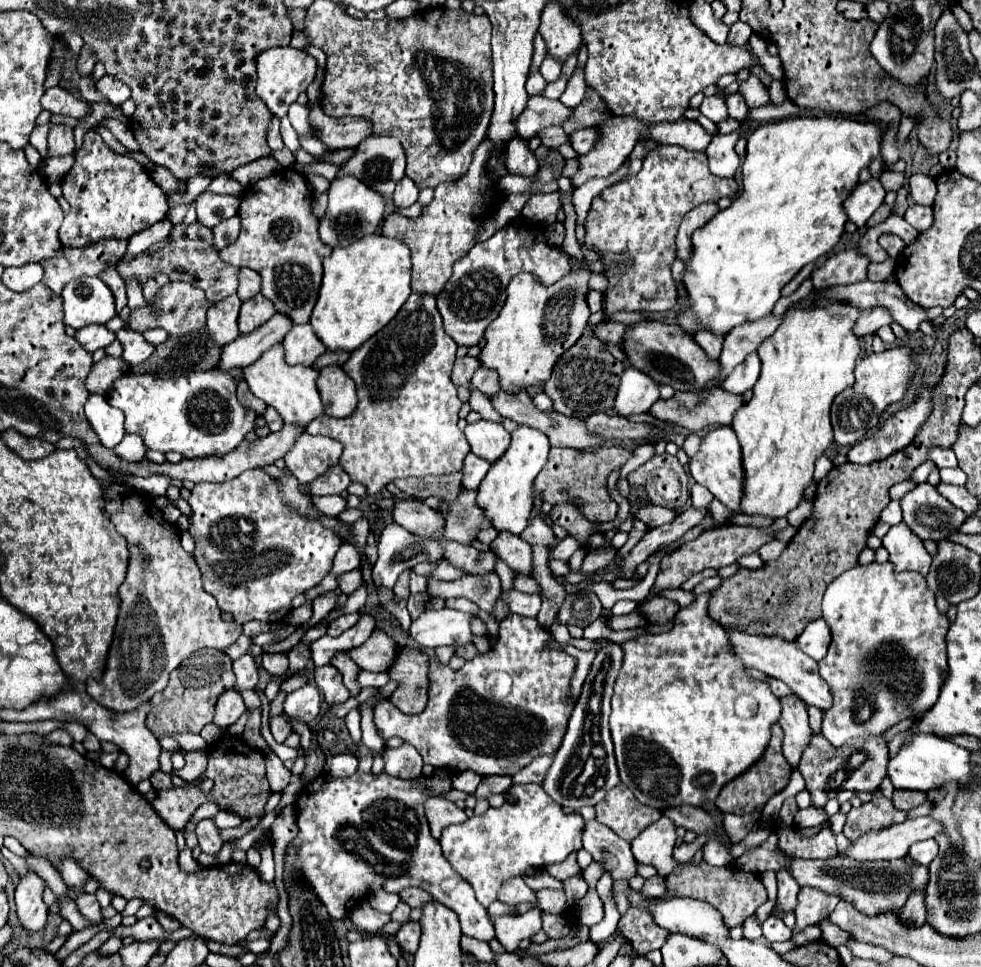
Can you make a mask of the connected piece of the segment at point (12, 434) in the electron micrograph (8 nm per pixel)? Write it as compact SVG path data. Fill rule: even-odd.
M6 430L2 432L2 440L6 442L8 448L12 448L16 454L20 454L24 460L36 460L36 458L44 458L50 452L54 452L54 444L36 440L36 438L22 438L22 434L18 434L18 430Z

